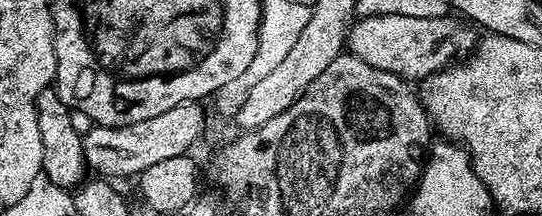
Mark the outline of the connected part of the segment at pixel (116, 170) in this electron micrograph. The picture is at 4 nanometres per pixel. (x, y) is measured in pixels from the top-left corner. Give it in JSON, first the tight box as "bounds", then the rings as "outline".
{"bounds":[82,101,203,179],"outline":[[[184,101],[177,107],[169,107],[169,111],[161,111],[161,115],[153,115],[153,119],[141,119],[141,123],[125,127],[95,124],[88,133],[82,134],[86,168],[103,179],[135,179],[155,163],[190,154],[191,144],[203,133],[203,107],[194,101]]]}

